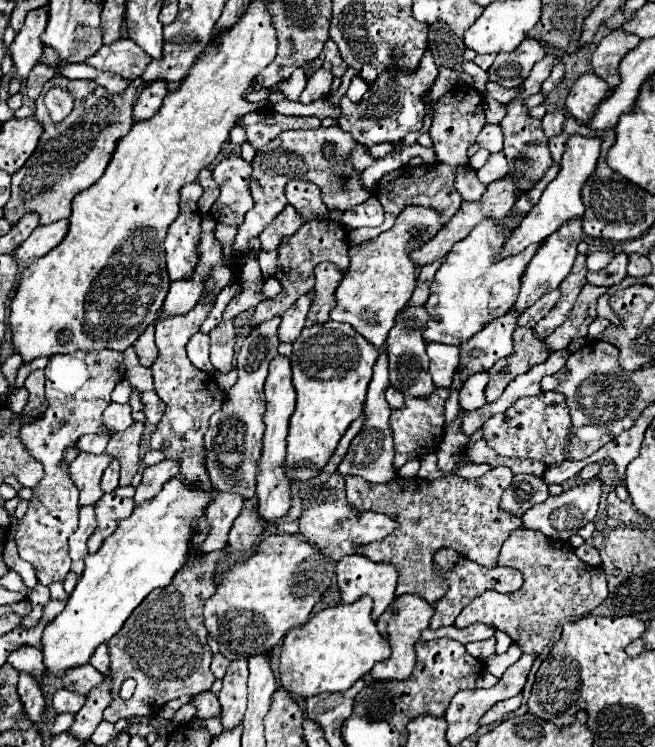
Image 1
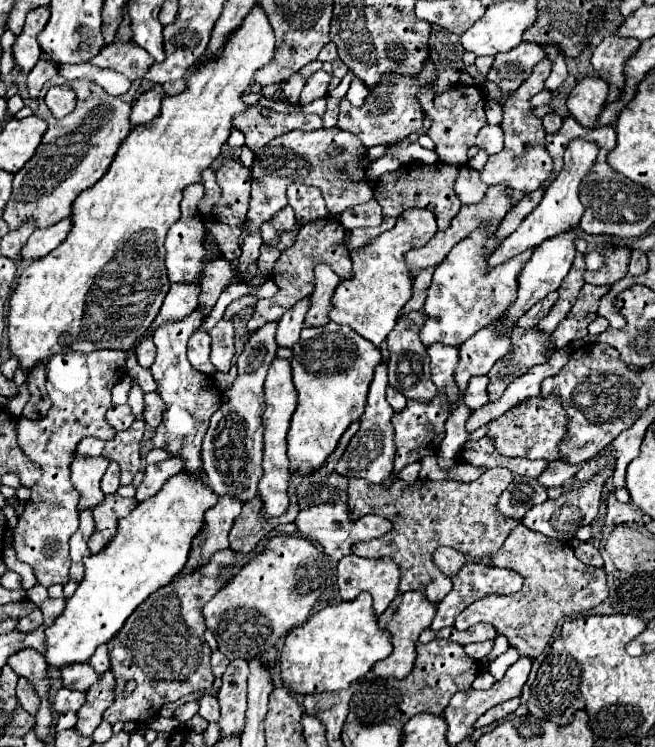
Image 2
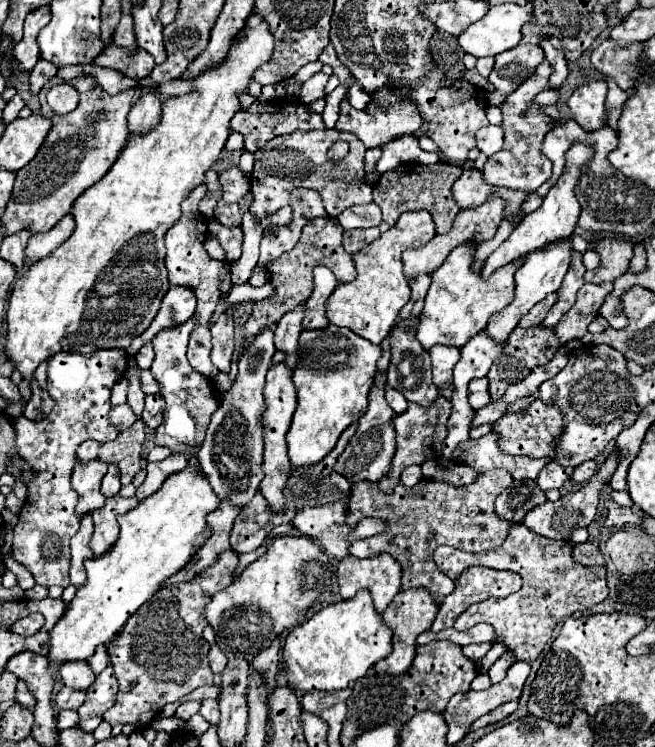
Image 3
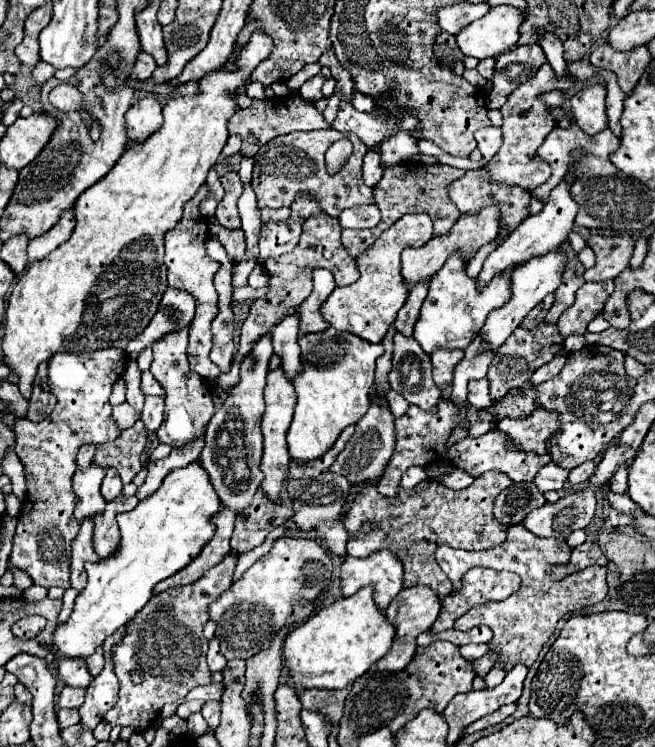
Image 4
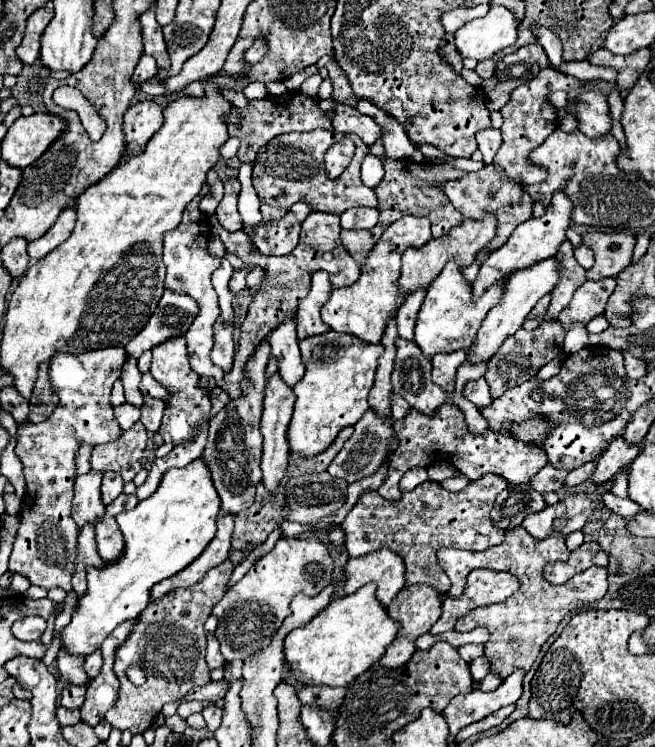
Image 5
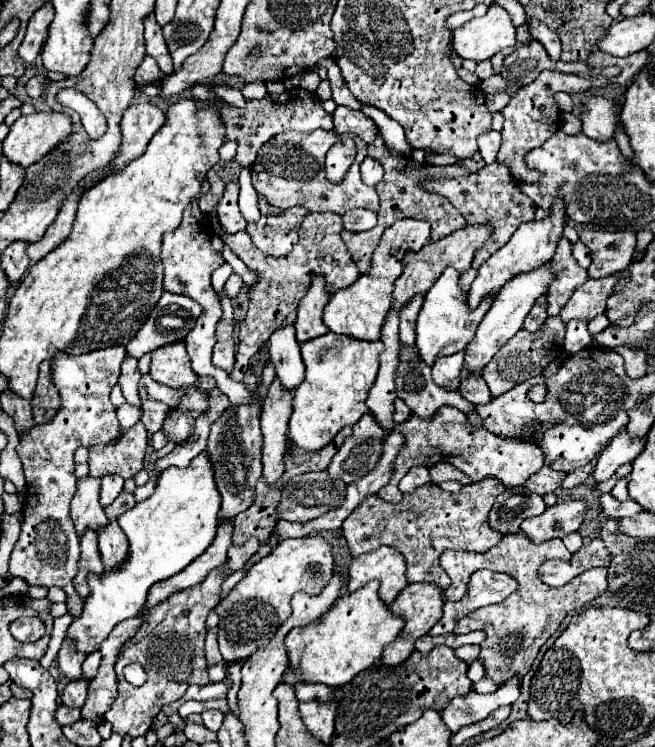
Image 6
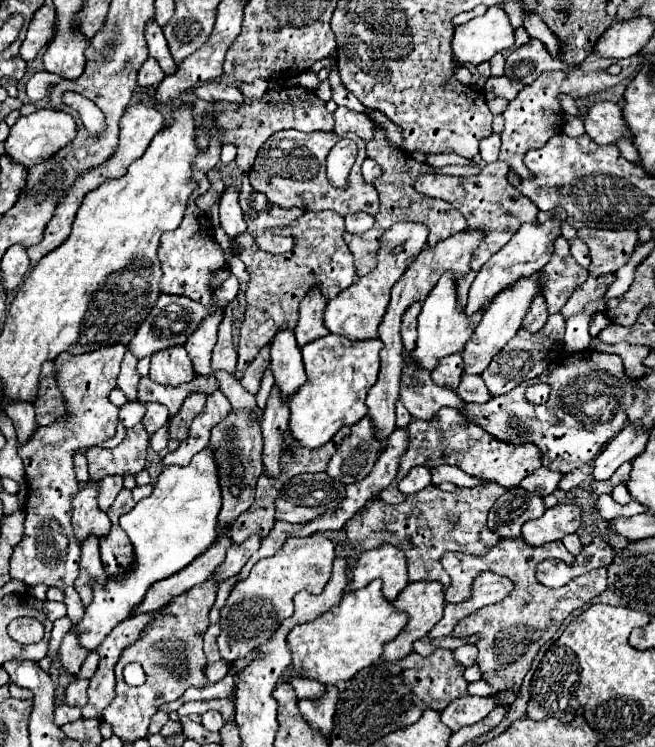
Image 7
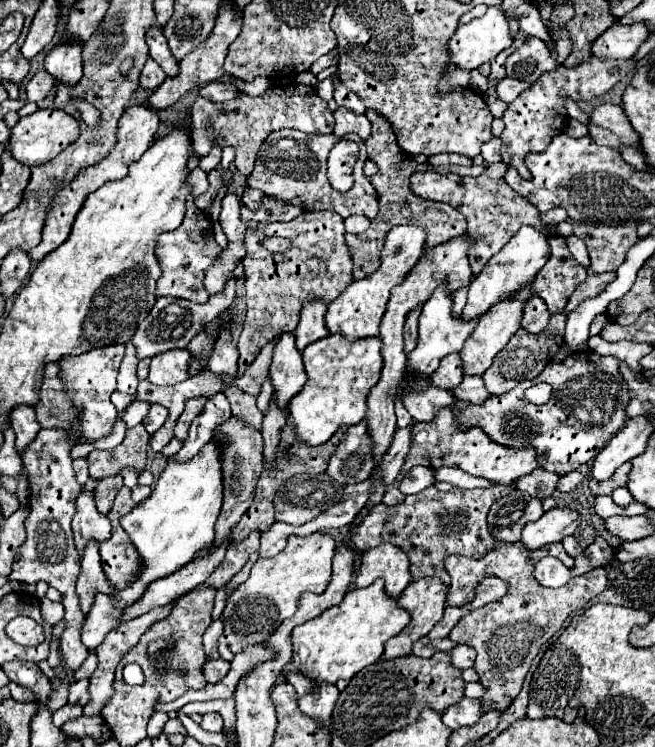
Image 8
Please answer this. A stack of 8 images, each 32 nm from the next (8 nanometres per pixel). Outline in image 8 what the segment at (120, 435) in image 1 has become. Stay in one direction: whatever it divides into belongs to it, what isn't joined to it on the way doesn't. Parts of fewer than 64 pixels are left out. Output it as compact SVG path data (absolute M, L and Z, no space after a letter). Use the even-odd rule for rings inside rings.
M142 424L126 430L126 438L120 446L112 450L92 450L88 454L88 468L94 480L102 480L106 476L116 476L124 468L144 470L146 450L148 450L150 434Z

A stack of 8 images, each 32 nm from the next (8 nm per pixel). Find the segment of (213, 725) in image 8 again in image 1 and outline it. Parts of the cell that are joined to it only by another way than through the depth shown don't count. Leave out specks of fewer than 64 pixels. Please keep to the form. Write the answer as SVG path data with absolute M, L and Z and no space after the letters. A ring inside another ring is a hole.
M202 692L198 696L192 696L190 704L196 706L198 718L210 718L210 716L220 712L220 702L218 702L216 694L212 694L212 692Z

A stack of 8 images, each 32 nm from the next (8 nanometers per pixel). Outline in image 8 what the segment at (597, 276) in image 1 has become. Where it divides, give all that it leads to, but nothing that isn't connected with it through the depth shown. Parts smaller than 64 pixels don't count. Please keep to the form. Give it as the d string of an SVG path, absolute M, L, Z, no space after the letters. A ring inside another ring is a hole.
M578 224L574 234L582 238L588 246L590 254L590 270L596 274L616 272L616 268L624 262L628 248L636 244L636 226L590 226Z

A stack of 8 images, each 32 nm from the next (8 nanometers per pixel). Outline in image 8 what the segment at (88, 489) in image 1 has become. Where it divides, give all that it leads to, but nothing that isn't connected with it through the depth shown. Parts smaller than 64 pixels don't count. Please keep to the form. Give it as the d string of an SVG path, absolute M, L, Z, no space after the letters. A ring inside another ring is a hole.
M80 492L76 498L76 516L72 518L72 530L74 530L74 544L82 556L84 546L88 540L108 540L110 534L110 520L108 516L100 514L94 502L94 492Z

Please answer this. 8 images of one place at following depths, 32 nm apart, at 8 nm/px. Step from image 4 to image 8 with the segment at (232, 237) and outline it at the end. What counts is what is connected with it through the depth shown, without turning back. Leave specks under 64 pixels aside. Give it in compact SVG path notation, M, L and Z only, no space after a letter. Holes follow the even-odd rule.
M302 212L292 222L278 222L258 230L246 230L244 234L246 256L242 264L246 268L246 302L248 312L244 320L244 328L238 340L238 372L242 376L244 370L258 356L258 350L268 344L274 336L282 332L292 332L300 320L300 308L304 300L320 298L324 302L332 302L354 282L352 276L352 256L344 242L344 218L336 212ZM264 236L282 236L290 238L292 246L284 254L272 254L262 250L258 244Z

